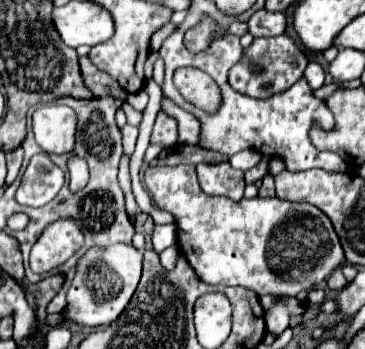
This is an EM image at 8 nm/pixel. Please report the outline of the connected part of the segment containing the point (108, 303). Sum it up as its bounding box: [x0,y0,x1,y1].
[63,244,143,326]

